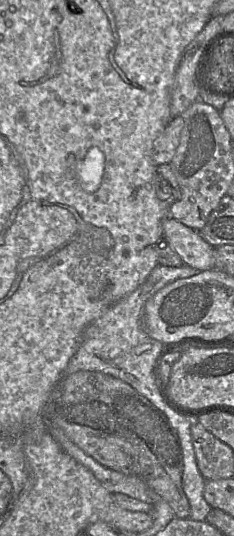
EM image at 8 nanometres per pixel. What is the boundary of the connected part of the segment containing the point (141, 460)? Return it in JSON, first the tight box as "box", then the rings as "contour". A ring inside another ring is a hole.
{"box":[43,371,190,519],"contour":[[[78,371],[72,374],[64,374],[61,376],[61,378],[56,382],[56,384],[53,386],[53,388],[51,389],[51,392],[49,394],[49,397],[47,399],[46,404],[44,405],[44,412],[43,412],[43,417],[44,417],[44,422],[47,425],[48,431],[49,431],[49,426],[56,426],[58,428],[60,428],[64,434],[68,437],[69,440],[71,440],[76,446],[78,446],[80,449],[82,449],[86,454],[88,454],[89,456],[91,456],[92,458],[94,458],[98,463],[100,463],[101,465],[108,467],[110,469],[113,469],[115,471],[119,471],[125,474],[129,474],[129,475],[133,475],[136,476],[138,478],[140,478],[141,480],[143,480],[147,486],[154,492],[156,493],[158,496],[160,496],[165,502],[167,502],[169,504],[169,506],[172,508],[174,515],[176,518],[180,518],[180,519],[186,519],[189,518],[190,516],[190,504],[188,502],[188,499],[183,491],[183,487],[182,487],[182,474],[183,474],[183,455],[182,455],[182,449],[181,449],[181,444],[180,444],[180,440],[179,437],[177,435],[177,432],[175,431],[175,429],[171,426],[171,424],[169,423],[169,420],[166,418],[166,416],[163,414],[163,412],[157,408],[155,405],[153,405],[150,401],[148,401],[147,399],[145,399],[143,396],[141,396],[139,394],[139,392],[135,389],[133,389],[129,384],[125,383],[124,381],[113,377],[111,375],[108,374],[104,374],[98,371]]]}

